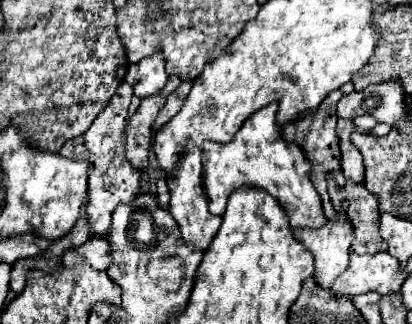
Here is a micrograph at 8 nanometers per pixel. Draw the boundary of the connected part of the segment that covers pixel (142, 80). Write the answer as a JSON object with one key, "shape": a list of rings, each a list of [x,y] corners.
{"shape":[[[162,53],[146,57],[136,65],[130,65],[126,81],[132,85],[134,95],[140,99],[160,93],[168,81],[168,75],[164,71]]]}

